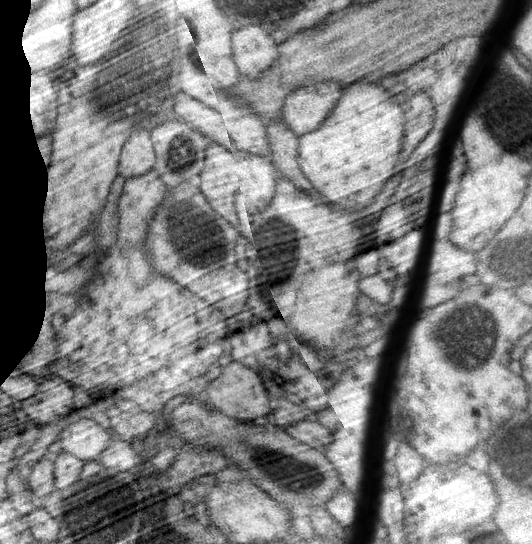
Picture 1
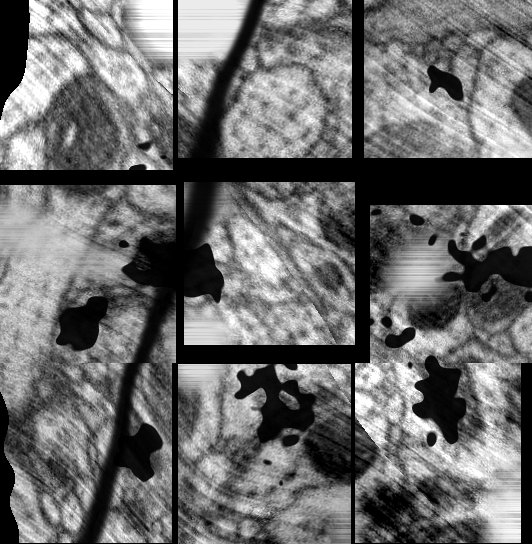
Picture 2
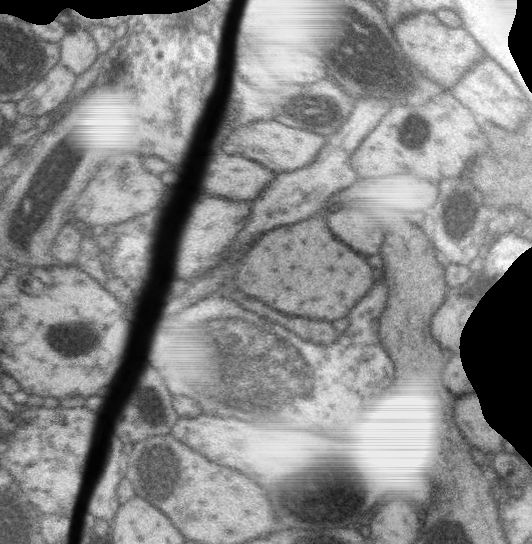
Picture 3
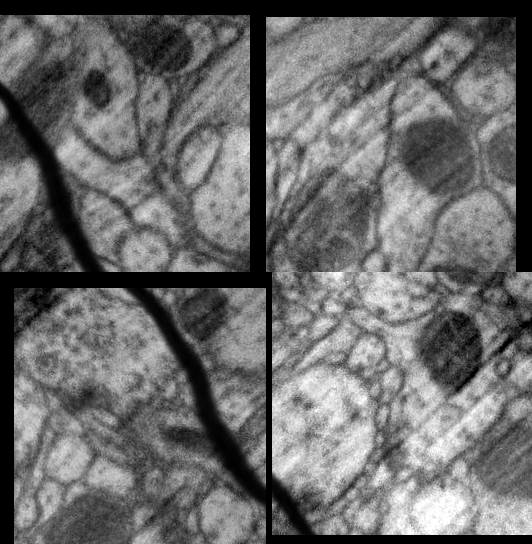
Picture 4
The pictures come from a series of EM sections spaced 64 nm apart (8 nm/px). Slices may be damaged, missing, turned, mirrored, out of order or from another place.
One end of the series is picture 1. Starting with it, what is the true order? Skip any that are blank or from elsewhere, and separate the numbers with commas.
1, 4, 3, 2

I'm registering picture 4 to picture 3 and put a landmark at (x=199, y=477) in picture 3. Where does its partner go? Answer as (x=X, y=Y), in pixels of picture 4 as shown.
(x=451, y=247)

